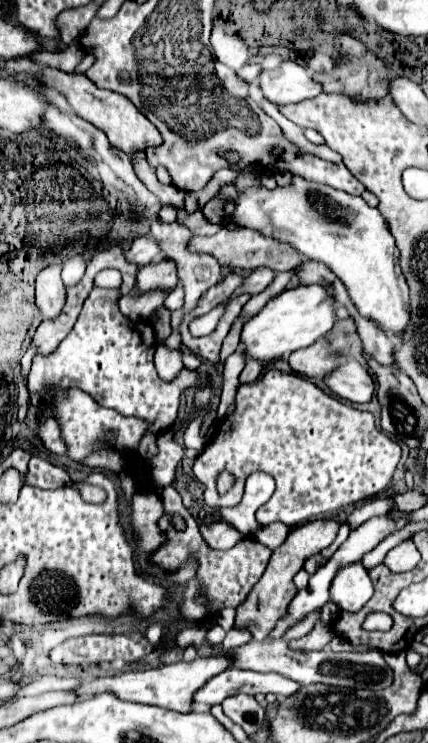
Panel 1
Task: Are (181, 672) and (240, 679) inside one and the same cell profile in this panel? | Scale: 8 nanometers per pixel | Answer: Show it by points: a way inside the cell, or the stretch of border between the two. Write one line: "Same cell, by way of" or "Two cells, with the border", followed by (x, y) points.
Two cells, with the border (194, 712), (193, 698), (195, 694), (213, 676), (222, 674), (227, 668), (233, 667)

